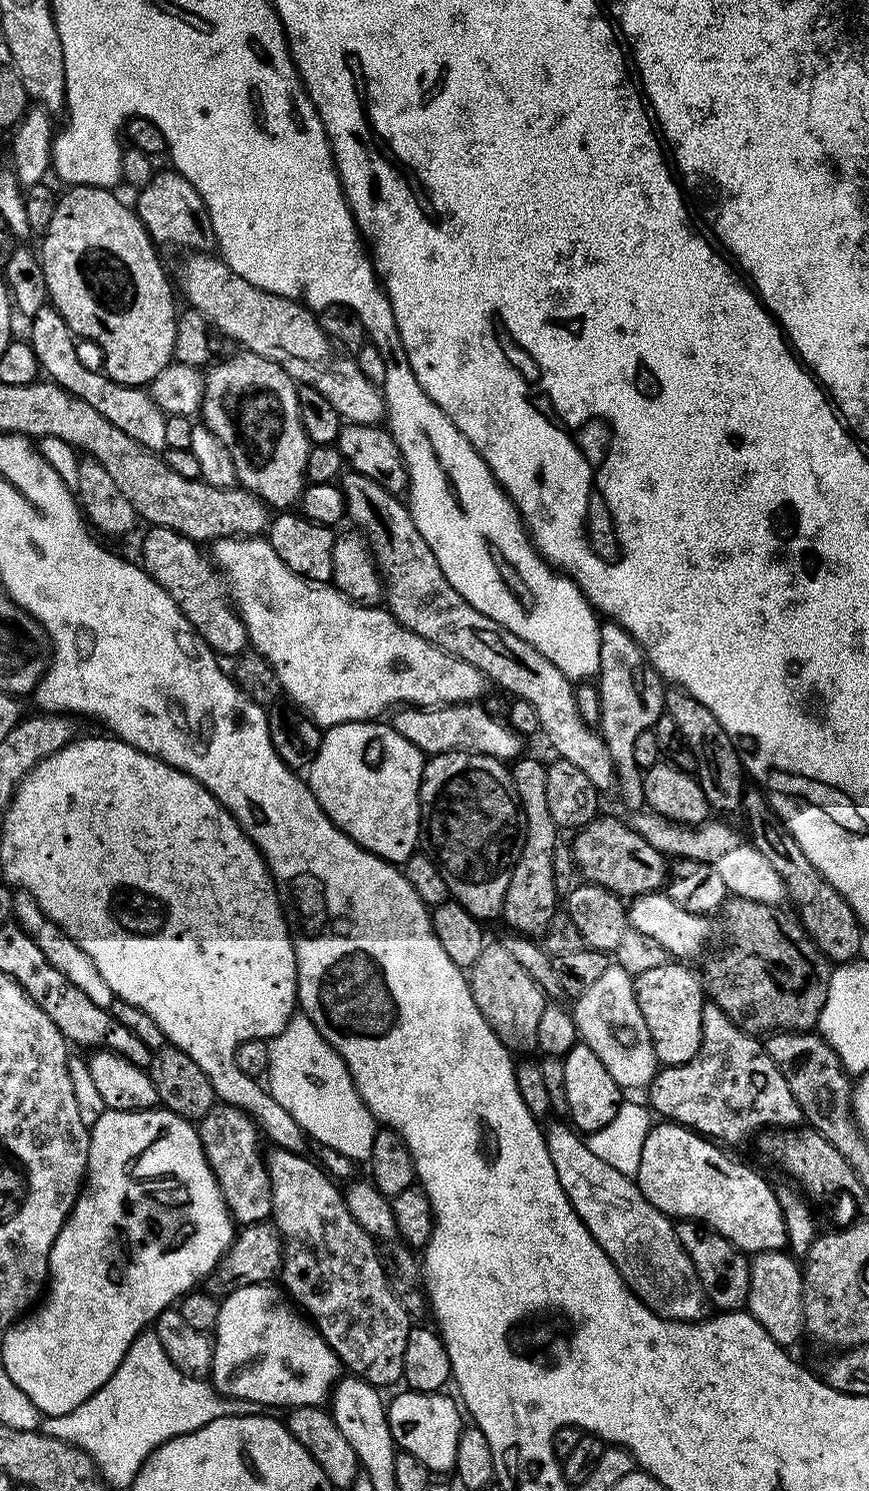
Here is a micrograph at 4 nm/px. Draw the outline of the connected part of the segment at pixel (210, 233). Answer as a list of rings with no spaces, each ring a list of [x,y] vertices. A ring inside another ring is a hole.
[[[153,171],[150,182],[146,182],[146,186],[135,193],[134,211],[139,220],[144,223],[144,229],[148,231],[148,235],[152,237],[153,241],[160,246],[173,244],[176,248],[189,248],[187,251],[192,254],[204,254],[215,249],[216,235],[212,229],[208,207],[202,202],[198,190],[194,190],[194,186],[190,186],[190,182],[181,172],[167,171]]]

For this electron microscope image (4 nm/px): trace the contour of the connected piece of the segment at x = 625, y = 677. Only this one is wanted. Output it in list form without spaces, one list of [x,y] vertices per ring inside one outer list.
[[[608,618],[600,625],[600,653],[598,654],[600,670],[598,687],[601,702],[601,718],[598,731],[610,750],[610,758],[616,767],[616,788],[620,800],[631,810],[645,807],[642,794],[644,781],[642,769],[634,762],[634,742],[638,734],[647,728],[655,729],[658,718],[665,715],[664,693],[665,681],[648,661],[640,643],[635,640],[617,620]]]

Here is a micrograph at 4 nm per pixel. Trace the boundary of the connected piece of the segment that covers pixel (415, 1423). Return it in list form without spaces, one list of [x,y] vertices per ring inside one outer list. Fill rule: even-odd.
[[[404,1390],[401,1396],[396,1396],[393,1400],[389,1399],[386,1404],[390,1434],[394,1438],[397,1449],[414,1454],[414,1458],[418,1458],[418,1462],[425,1464],[429,1473],[432,1474],[436,1474],[436,1472],[451,1473],[456,1467],[454,1454],[458,1454],[462,1408],[455,1399],[452,1401],[450,1397],[444,1395],[443,1391]]]

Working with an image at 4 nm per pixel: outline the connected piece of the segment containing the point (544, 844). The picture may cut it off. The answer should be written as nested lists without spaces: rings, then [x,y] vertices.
[[[525,757],[517,761],[516,773],[513,775],[515,789],[518,792],[521,812],[524,815],[524,842],[522,854],[515,863],[514,872],[507,886],[501,912],[504,922],[511,927],[511,931],[519,935],[528,935],[533,938],[543,935],[548,928],[550,918],[558,910],[558,897],[554,886],[553,852],[560,842],[560,829],[547,809],[546,797],[546,768],[532,757]]]

